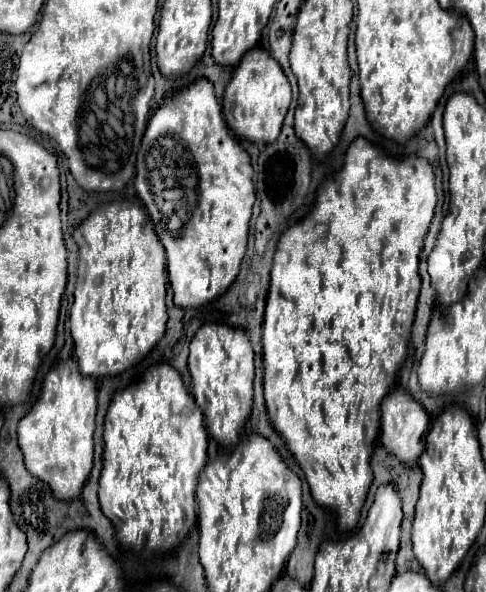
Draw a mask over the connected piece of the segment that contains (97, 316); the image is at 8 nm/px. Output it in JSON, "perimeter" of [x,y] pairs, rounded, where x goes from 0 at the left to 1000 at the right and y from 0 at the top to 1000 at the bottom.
{"perimeter":[[[228,340],[228,343],[204,346],[187,360],[191,360],[191,367],[183,363],[183,370],[171,373],[150,394],[150,404],[163,417],[163,451],[158,451],[158,478],[154,478],[154,508],[146,519],[146,566],[154,576],[154,603],[163,613],[163,627],[171,627],[171,633],[237,637],[237,633],[253,630],[257,623],[265,623],[278,610],[294,606],[340,563],[340,546],[344,546],[344,529],[340,529],[340,485],[344,485],[340,424],[335,424],[335,414],[327,410],[327,400],[319,397],[319,380],[311,377],[311,367],[302,363],[302,356],[290,346],[270,343],[270,340]]]}

